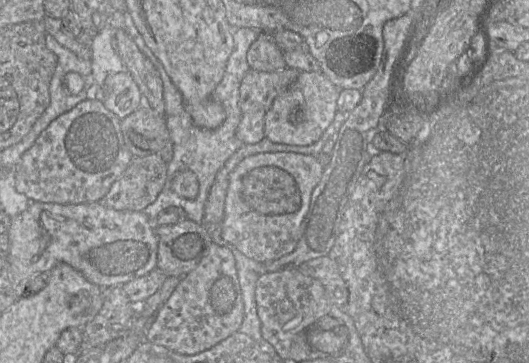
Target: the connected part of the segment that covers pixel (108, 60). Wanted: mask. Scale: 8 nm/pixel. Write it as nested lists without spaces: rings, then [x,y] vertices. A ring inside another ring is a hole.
[[[106,27],[95,35],[91,46],[91,63],[94,83],[102,88],[106,77],[127,71],[113,47],[114,29]]]

